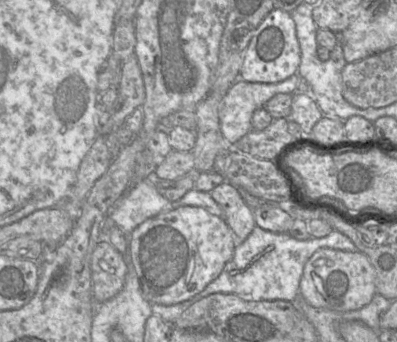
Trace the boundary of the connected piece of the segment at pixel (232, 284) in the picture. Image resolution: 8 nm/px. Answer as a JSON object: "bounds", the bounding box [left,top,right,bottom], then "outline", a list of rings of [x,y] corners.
{"bounds":[151,225,358,325],"outline":[[[256,225],[244,241],[237,242],[234,255],[221,274],[200,293],[189,300],[173,305],[151,304],[152,314],[158,315],[166,323],[173,325],[189,306],[214,293],[236,294],[252,301],[293,302],[300,294],[300,281],[305,264],[316,251],[322,248],[358,251],[352,240],[337,230],[333,230],[323,238],[312,237],[309,240],[298,240],[287,233],[274,233]]]}

